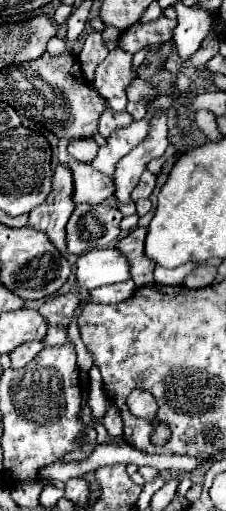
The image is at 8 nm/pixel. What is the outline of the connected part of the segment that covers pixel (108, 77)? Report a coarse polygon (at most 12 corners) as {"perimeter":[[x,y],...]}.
{"perimeter":[[114,49],[96,67],[94,87],[126,111],[132,53]]}

